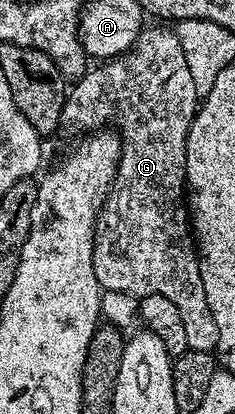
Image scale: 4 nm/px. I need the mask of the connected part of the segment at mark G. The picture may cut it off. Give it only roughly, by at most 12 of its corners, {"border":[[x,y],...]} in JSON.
{"border":[[171,26],[64,96],[120,164],[94,233],[104,291],[178,305],[215,352],[186,202],[194,77]]}

